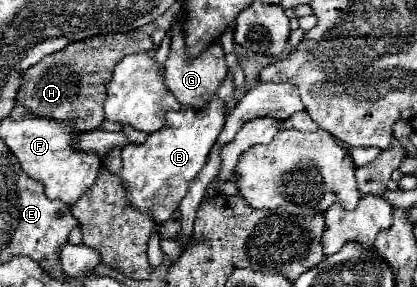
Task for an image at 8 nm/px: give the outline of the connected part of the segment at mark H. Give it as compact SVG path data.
M141 30L117 32L117 34L99 34L93 38L71 42L67 48L45 56L39 64L25 70L21 76L17 104L25 106L37 116L47 116L55 120L75 122L75 128L81 132L91 132L103 122L103 102L107 94L107 84L113 76L115 64L135 52L153 50L151 36Z

